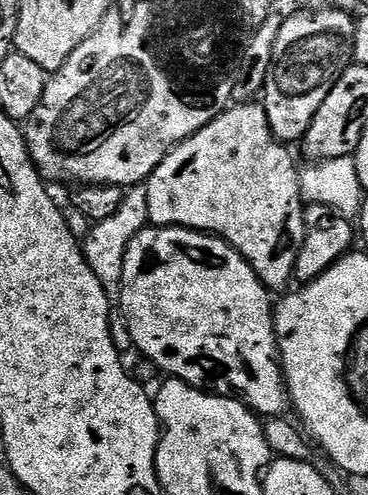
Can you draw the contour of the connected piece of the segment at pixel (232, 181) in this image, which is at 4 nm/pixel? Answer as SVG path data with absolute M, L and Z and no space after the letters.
M251 101L230 105L223 115L221 113L215 114L214 120L207 127L200 129L191 139L183 141L180 146L172 148L164 157L164 161L160 161L160 165L156 165L156 169L144 184L148 195L149 222L156 227L187 227L193 231L205 231L208 235L216 235L219 239L231 243L250 262L252 269L267 288L275 289L274 287L284 286L286 282L291 282L294 279L294 266L306 236L306 207L302 197L302 186L298 180L300 167L299 164L294 164L290 151L291 148L287 144L279 143L278 138L272 133L272 129L268 125L266 110L263 109L261 102Z

